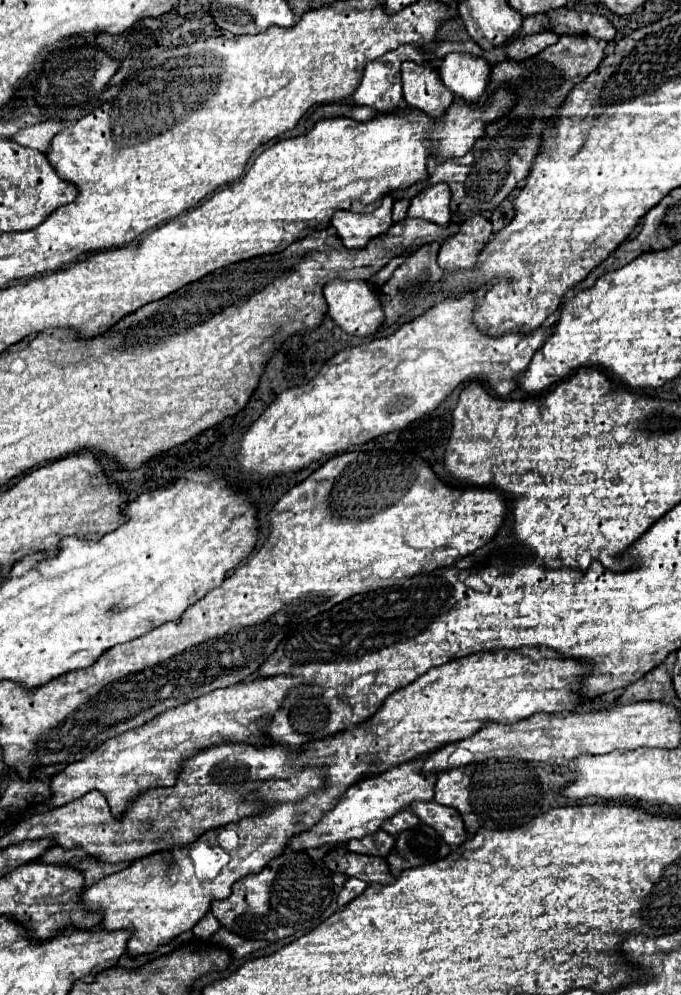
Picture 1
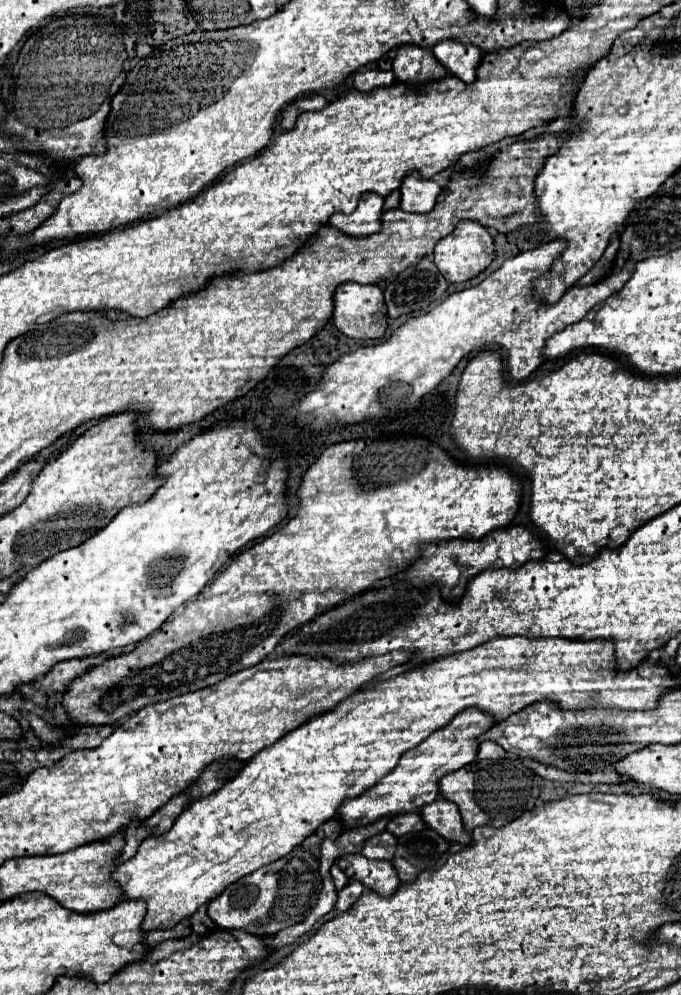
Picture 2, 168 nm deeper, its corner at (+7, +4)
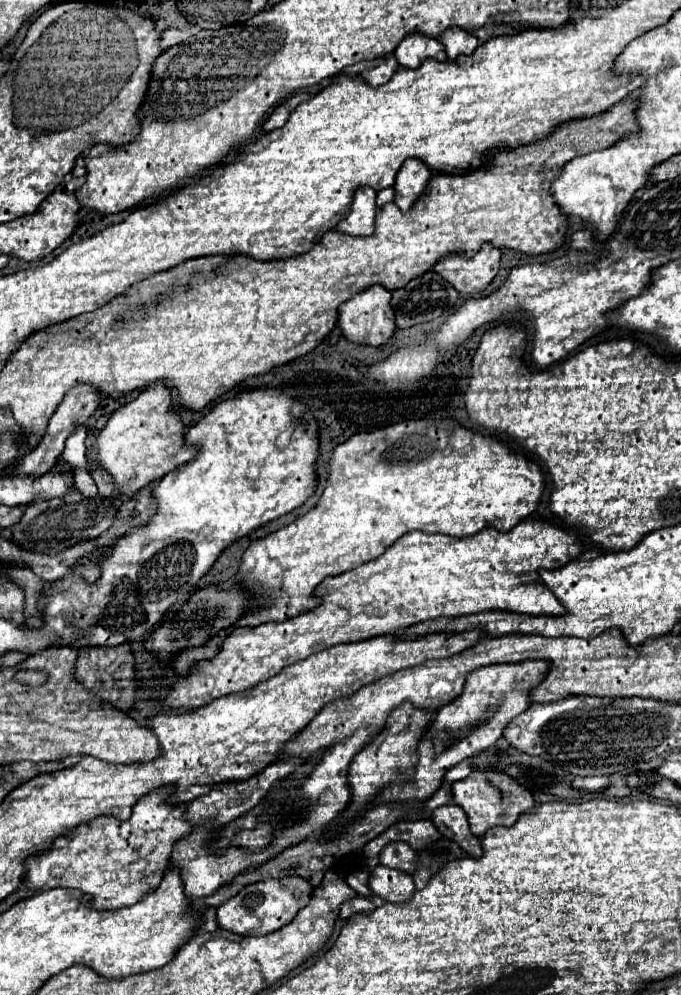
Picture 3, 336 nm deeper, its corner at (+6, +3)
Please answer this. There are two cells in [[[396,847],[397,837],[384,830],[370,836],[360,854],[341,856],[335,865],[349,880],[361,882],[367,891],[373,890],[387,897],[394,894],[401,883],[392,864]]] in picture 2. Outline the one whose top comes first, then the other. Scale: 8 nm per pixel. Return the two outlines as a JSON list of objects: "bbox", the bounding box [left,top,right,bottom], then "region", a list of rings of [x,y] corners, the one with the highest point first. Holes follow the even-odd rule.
[{"bbox":[361,830,397,861],"region":[[[384,830],[364,842],[361,854],[370,859],[393,861],[396,847],[397,837]]]},{"bbox":[335,853,401,896],"region":[[[361,853],[348,854],[337,858],[335,865],[349,880],[361,882],[367,891],[373,890],[382,896],[394,894],[401,883],[392,861],[389,860],[370,859]]]}]

